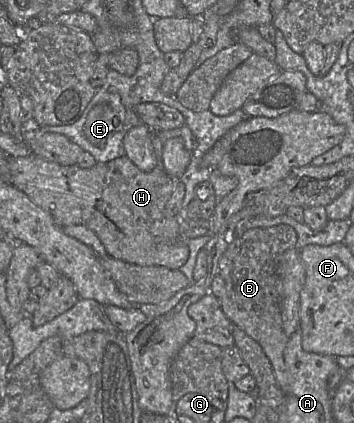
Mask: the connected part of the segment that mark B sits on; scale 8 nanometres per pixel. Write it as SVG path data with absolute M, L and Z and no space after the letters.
M289 225L248 229L241 237L241 249L233 260L231 274L225 279L226 294L220 299L222 310L232 324L261 345L283 393L287 392L288 385L283 354L289 337L282 327L279 265L280 255L295 248L296 241L297 233Z

